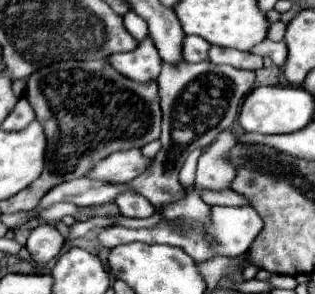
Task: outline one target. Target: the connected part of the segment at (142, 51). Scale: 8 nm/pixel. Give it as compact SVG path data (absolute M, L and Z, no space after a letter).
M148 36L148 40L144 40L144 44L138 44L138 48L132 52L108 56L108 62L122 76L126 76L134 82L140 82L140 84L152 82L160 74L160 56L158 56L156 46L152 44L150 36Z

